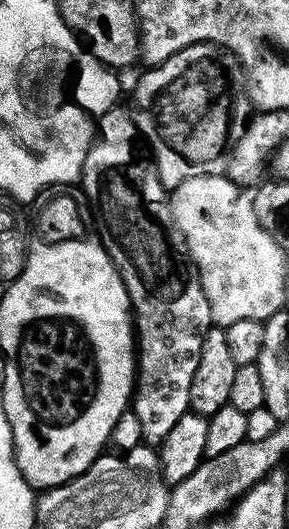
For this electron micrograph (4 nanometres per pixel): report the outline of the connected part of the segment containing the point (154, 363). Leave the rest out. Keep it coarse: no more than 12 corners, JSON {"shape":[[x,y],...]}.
{"shape":[[121,104],[79,186],[127,288],[131,408],[159,444],[190,413],[209,301]]}

